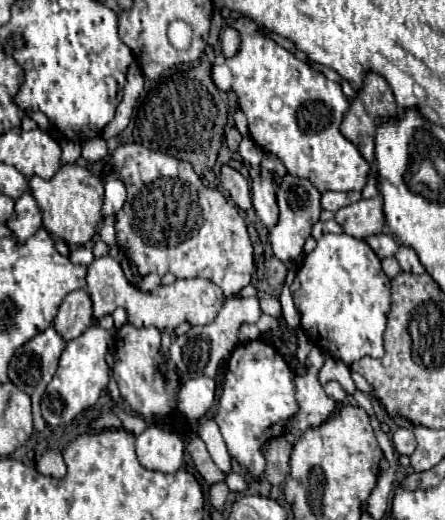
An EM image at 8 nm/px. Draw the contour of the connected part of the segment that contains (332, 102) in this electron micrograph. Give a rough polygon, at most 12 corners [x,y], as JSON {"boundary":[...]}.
{"boundary":[[240,17],[212,69],[254,143],[322,193],[362,191],[340,83]]}

